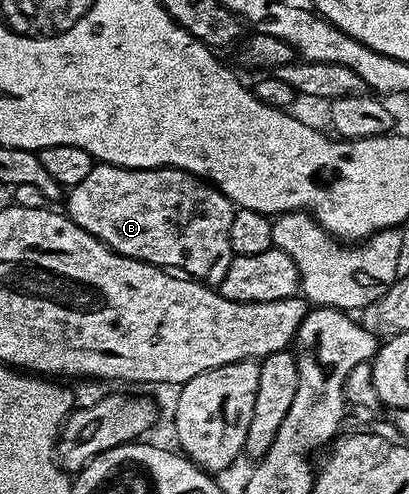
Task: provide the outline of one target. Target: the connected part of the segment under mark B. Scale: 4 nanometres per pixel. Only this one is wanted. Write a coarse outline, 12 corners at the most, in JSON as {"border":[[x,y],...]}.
{"border":[[96,162],[65,213],[212,289],[236,206],[176,167]]}

